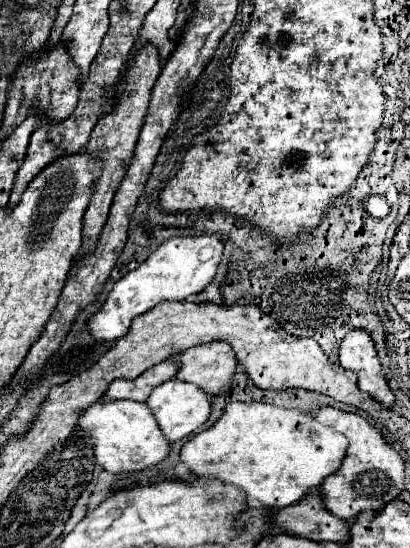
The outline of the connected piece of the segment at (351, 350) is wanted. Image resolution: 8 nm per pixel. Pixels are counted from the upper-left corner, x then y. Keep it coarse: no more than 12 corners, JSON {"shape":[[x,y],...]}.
{"shape":[[366,330],[340,344],[340,364],[384,408],[394,394]]}

